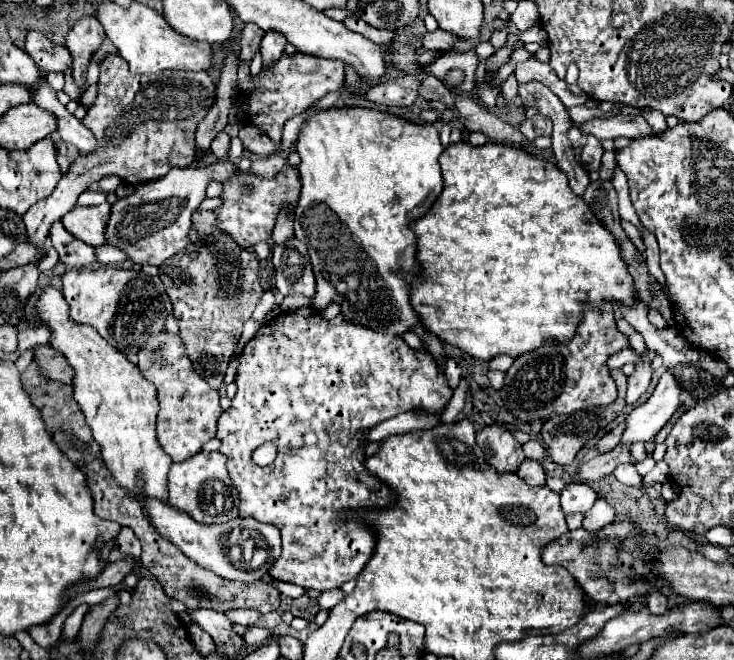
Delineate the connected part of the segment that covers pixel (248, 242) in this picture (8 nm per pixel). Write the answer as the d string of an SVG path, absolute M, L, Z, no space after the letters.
M287 168L281 174L277 174L273 180L261 180L259 176L253 176L251 172L237 172L237 176L223 184L223 206L217 208L217 226L221 232L231 234L243 248L251 248L259 242L259 240L267 240L273 232L275 226L275 218L281 210L281 206L297 204L297 196L299 196L299 176L295 168Z

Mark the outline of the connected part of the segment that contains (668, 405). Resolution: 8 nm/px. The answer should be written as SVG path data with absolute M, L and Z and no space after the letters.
M665 372L651 398L645 404L635 406L627 416L621 444L651 440L667 424L671 414L677 410L677 404L681 404L681 386L671 372Z

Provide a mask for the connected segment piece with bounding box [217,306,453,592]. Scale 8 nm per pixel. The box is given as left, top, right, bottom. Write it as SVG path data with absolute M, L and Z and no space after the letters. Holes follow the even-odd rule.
M307 306L307 308L299 308L299 310L291 310L291 312L281 312L279 316L275 316L271 322L263 324L257 334L245 344L239 360L237 360L237 372L235 372L235 384L237 384L237 394L235 398L231 400L231 408L227 412L221 414L219 422L217 422L217 438L221 440L221 454L227 456L227 470L229 470L229 478L231 478L231 484L233 488L237 490L237 496L239 496L239 518L255 518L259 522L271 522L275 524L279 530L281 530L281 540L283 540L283 546L281 546L281 556L271 564L269 568L269 576L273 580L281 580L281 582L291 582L291 584L297 584L305 590L313 588L313 590L331 590L331 588L337 588L353 578L359 576L359 572L363 570L363 566L367 564L371 552L373 552L373 546L375 546L375 536L373 536L373 530L369 530L369 526L365 522L361 522L359 518L351 518L351 520L339 520L339 514L345 512L345 508L351 508L351 510L369 510L369 508L387 508L389 504L393 504L395 500L395 494L385 486L381 484L381 480L377 480L375 476L371 476L367 470L365 470L365 454L363 454L363 448L365 448L365 440L363 440L363 434L377 426L379 422L383 420L389 420L401 412L407 412L407 410L427 410L427 412L441 412L451 396L453 396L453 388L449 388L447 384L447 378L443 374L443 370L437 366L437 360L425 352L425 350L413 350L409 348L399 336L389 336L389 334L381 334L381 332L375 332L371 328L365 328L361 324L353 324L353 322L347 322L343 316L337 316L333 320L323 320L321 314ZM265 442L275 442L277 446L277 458L273 464L269 464L267 468L259 468L253 464L251 460L251 454L257 446L265 444Z

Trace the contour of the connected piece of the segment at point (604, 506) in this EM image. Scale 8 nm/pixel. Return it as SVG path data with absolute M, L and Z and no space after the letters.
M597 498L595 504L591 506L589 512L583 514L583 528L587 532L597 532L597 530L603 530L605 526L613 524L615 520L615 510L613 506L605 500L605 498Z

